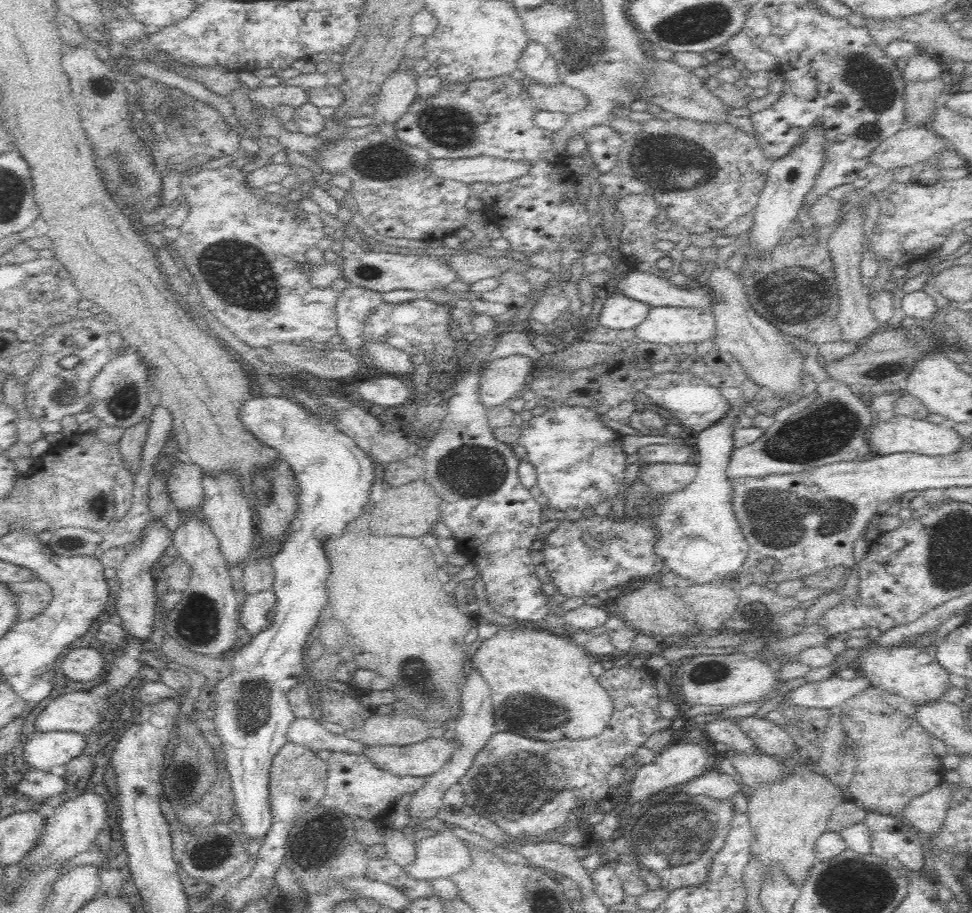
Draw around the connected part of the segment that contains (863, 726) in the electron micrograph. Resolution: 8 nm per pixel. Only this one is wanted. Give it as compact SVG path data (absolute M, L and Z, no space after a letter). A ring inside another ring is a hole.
M872 685L862 694L849 698L835 712L840 717L844 737L854 742L850 747L856 752L856 768L845 790L867 811L904 819L903 810L912 800L929 793L944 781L947 769L931 747L944 745L944 742L930 734L916 720L916 714L914 718L908 718L886 704L878 686Z

